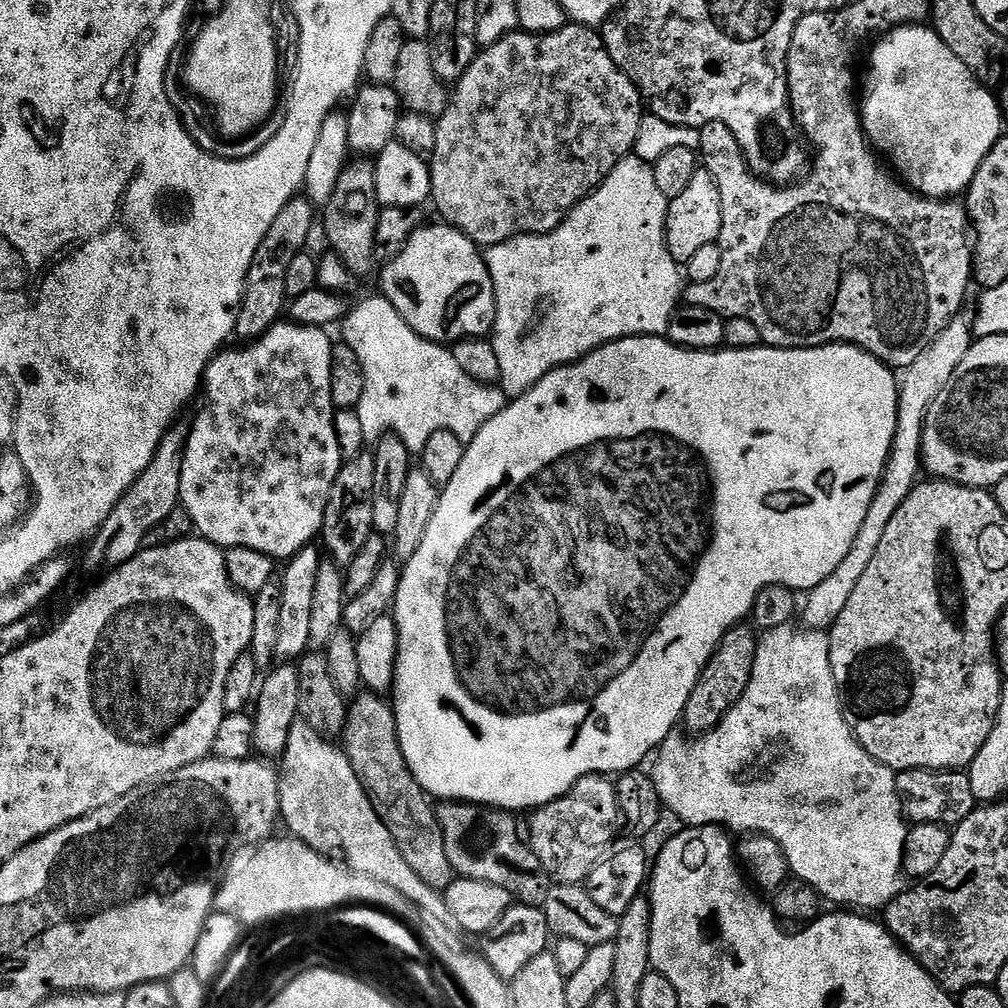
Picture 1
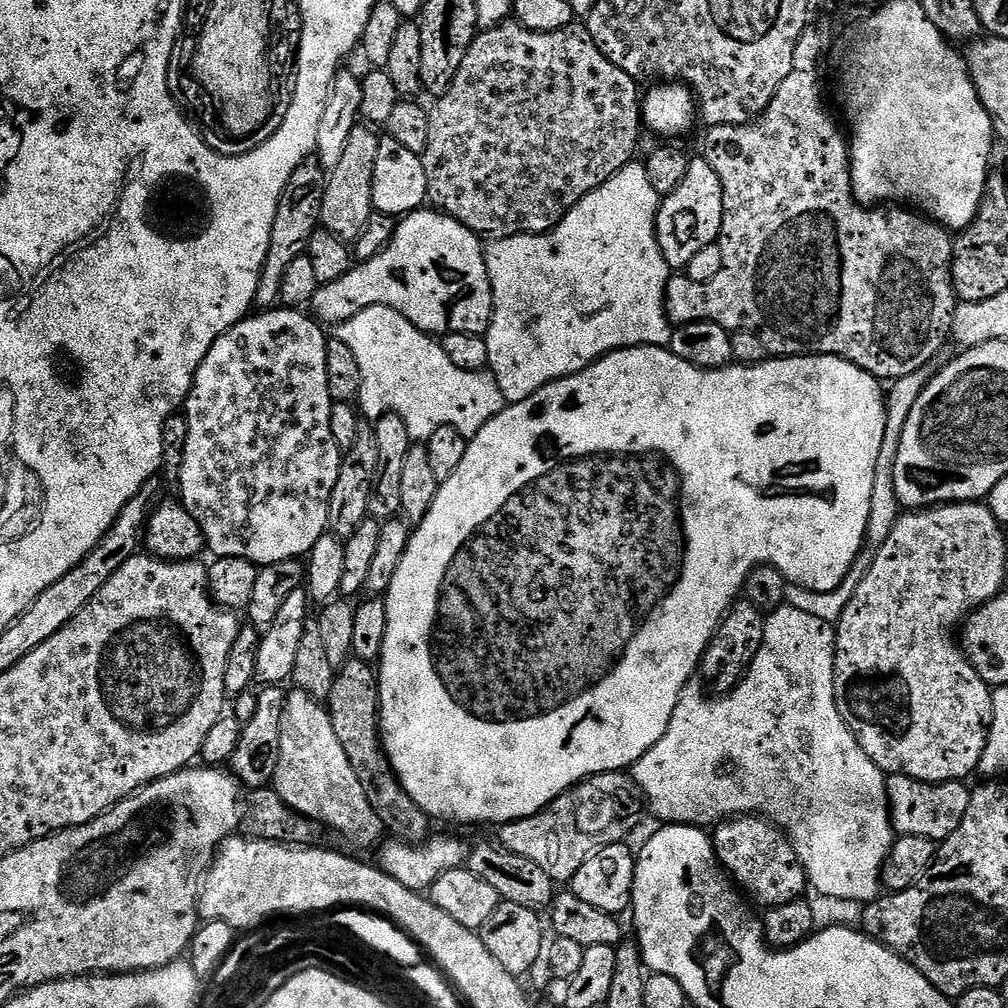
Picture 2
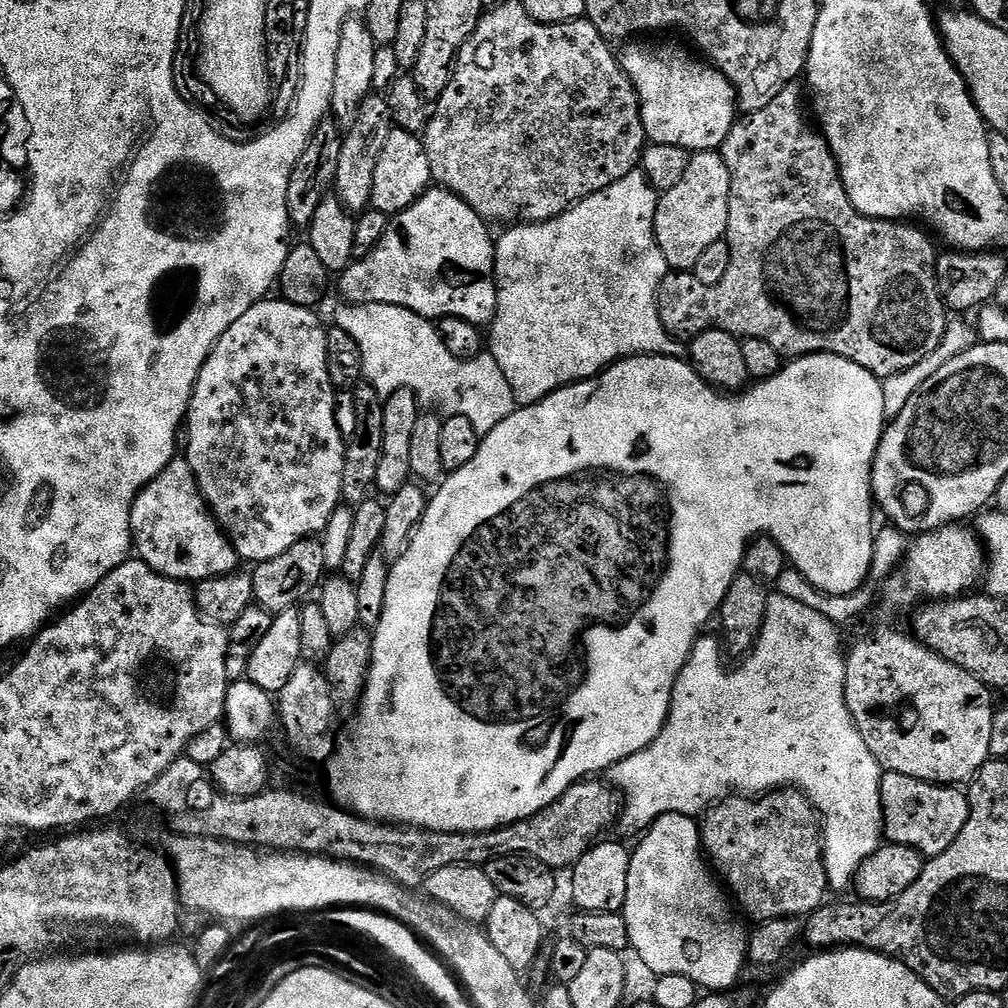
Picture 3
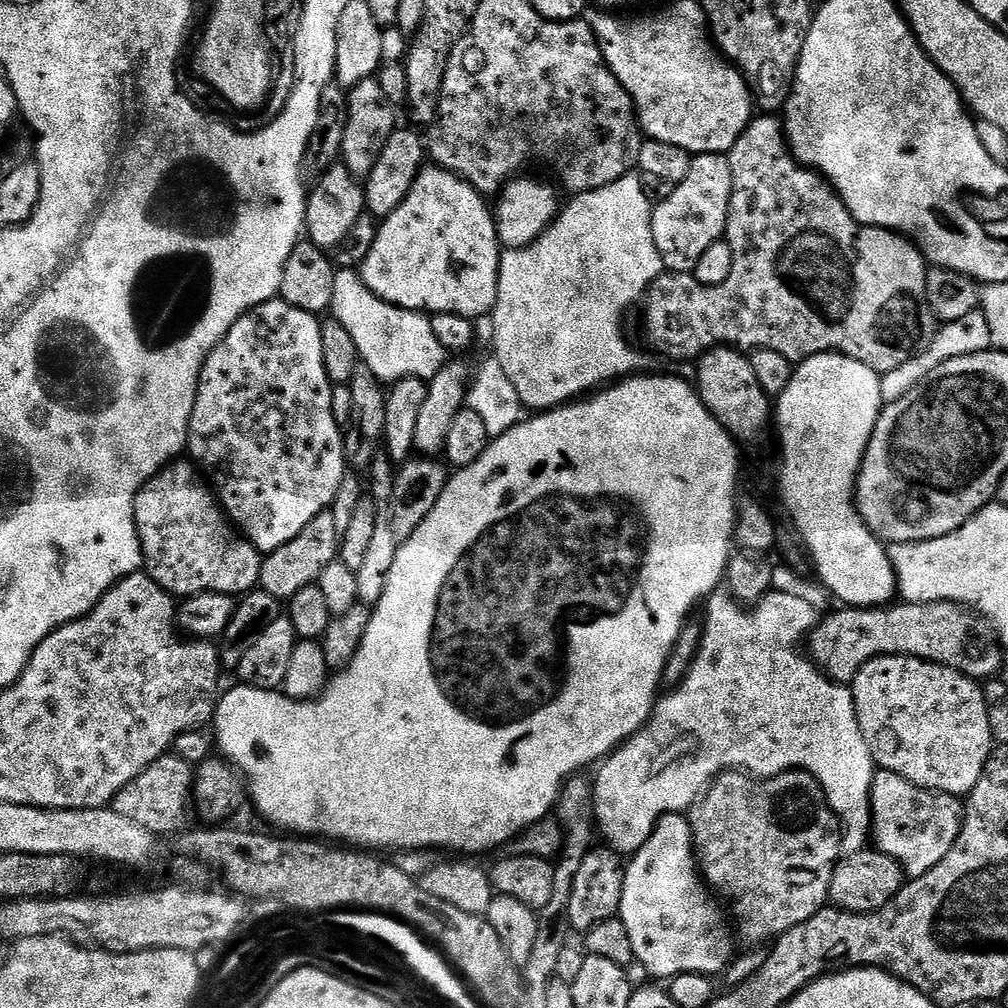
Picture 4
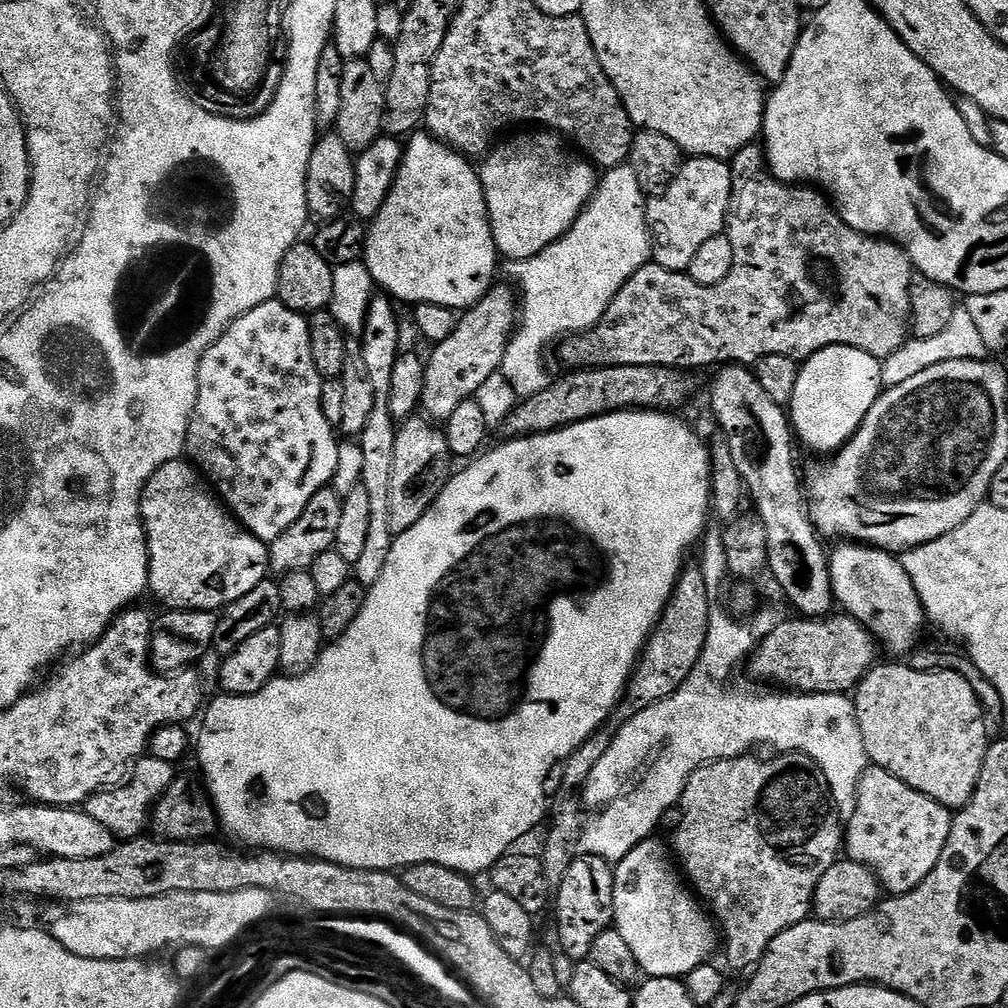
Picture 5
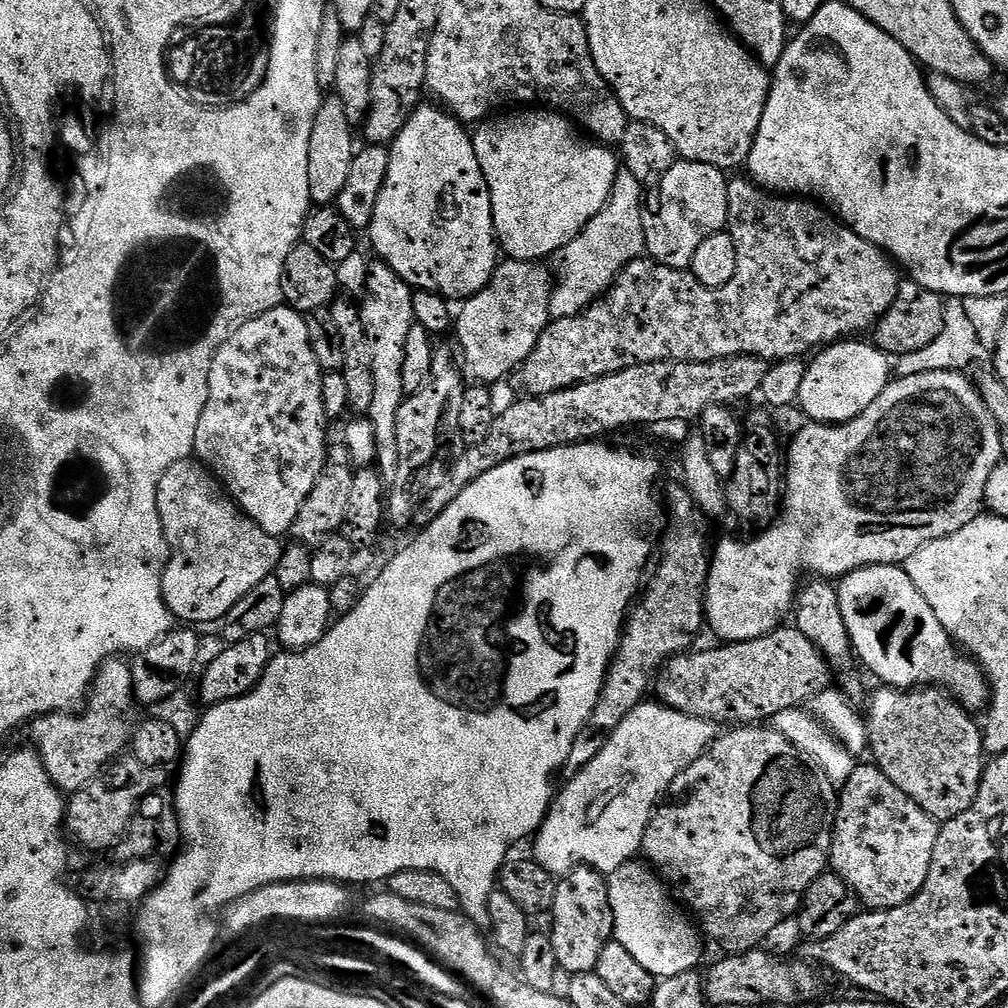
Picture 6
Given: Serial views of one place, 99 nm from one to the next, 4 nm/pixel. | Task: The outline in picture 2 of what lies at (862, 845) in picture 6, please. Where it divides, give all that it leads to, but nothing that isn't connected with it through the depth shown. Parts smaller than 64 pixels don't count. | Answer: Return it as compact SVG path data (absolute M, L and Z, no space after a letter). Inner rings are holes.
M889 775L888 813L892 815L892 827L900 836L917 836L942 842L958 830L964 821L970 788L967 783L951 780L945 784L927 784L909 776Z

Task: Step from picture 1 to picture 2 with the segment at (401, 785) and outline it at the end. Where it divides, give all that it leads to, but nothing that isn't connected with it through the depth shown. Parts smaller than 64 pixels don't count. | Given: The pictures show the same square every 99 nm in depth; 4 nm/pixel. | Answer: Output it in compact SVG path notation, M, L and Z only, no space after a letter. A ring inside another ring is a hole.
M355 656L347 660L336 673L326 707L342 750L370 801L371 809L378 815L385 829L408 843L426 841L432 830L431 819L406 794L383 751L383 741L380 738L380 685L375 667Z

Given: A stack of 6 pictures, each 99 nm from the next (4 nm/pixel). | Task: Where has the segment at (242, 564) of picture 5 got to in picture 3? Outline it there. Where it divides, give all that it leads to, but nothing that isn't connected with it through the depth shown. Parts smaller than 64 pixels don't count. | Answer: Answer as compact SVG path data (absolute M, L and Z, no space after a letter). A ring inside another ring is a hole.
M170 463L152 481L141 487L128 510L130 540L135 555L150 566L159 576L171 580L199 582L212 576L222 576L237 567L238 557L223 535L216 537L203 548L196 544L196 536L216 532L218 525L203 507L196 508L198 492L195 487L180 488L176 492L176 467Z

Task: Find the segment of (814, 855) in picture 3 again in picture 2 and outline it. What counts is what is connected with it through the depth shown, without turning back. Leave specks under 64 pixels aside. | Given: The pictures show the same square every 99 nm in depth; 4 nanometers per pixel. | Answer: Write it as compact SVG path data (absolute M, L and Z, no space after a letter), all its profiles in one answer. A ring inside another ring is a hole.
M745 814L717 823L714 843L716 857L724 871L749 897L752 895L758 903L764 904L765 909L799 900L805 895L804 888L809 887L808 873L788 839L787 832L777 828L763 815Z

